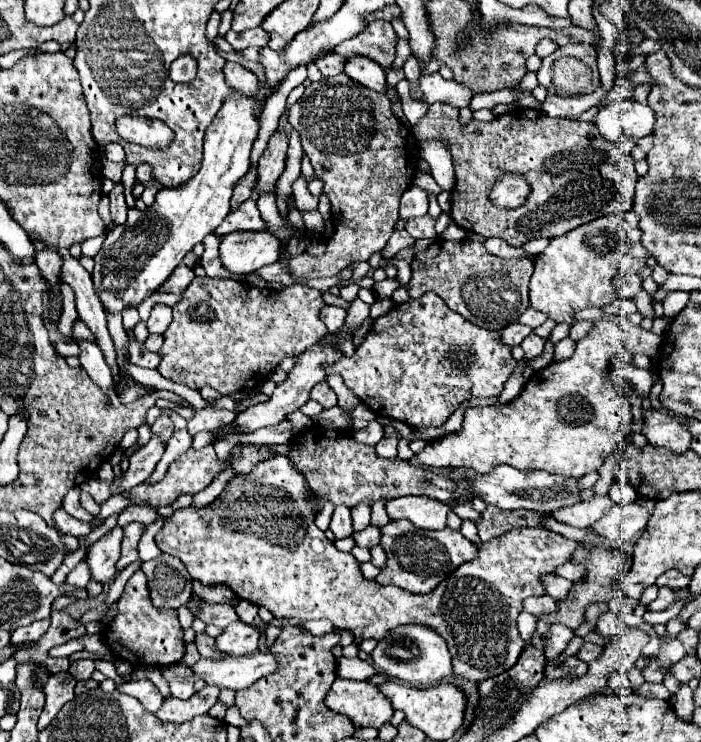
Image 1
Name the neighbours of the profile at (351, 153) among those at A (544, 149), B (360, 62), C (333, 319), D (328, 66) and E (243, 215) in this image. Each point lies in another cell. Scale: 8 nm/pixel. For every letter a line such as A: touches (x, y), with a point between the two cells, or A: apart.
A: touches (413, 134)
B: touches (362, 84)
C: apart
D: touches (333, 76)
E: apart

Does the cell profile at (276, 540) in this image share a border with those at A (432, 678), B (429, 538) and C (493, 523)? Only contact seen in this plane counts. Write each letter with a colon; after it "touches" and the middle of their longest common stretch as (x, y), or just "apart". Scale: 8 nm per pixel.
A: touches (430, 627)
B: touches (435, 587)
C: touches (511, 529)

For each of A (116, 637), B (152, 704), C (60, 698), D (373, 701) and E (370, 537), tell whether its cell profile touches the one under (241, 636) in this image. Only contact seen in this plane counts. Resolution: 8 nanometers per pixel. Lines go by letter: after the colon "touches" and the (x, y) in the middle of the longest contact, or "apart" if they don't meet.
A: apart
B: apart
C: apart
D: apart
E: apart

